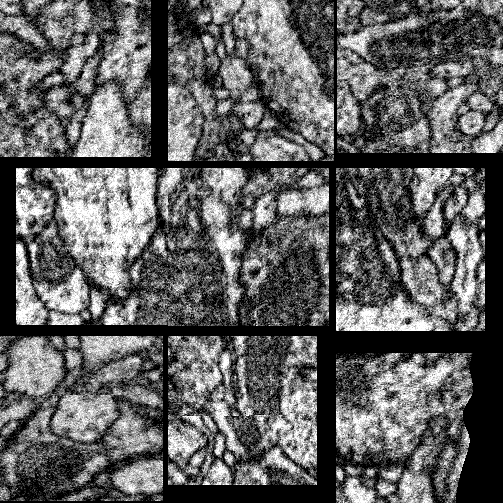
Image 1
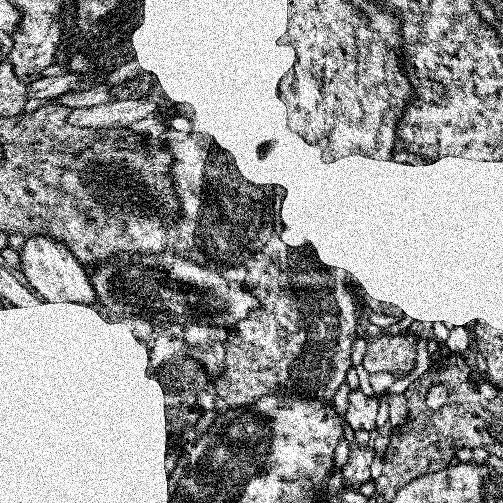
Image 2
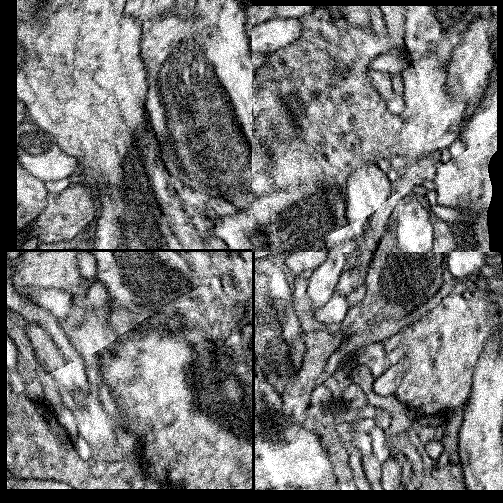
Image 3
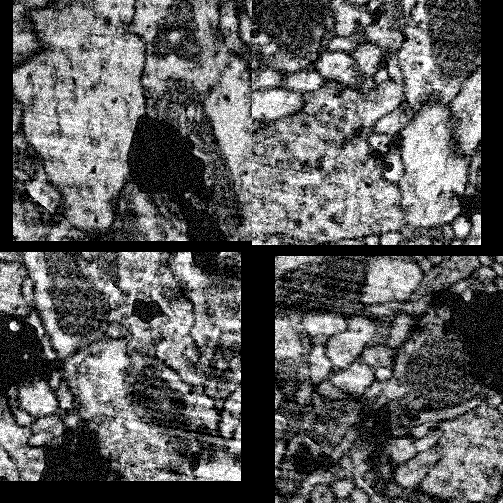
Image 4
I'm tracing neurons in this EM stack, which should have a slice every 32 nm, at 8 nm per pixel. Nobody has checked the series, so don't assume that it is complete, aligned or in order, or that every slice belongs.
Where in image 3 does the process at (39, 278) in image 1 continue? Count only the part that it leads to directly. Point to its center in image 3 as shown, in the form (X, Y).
(40, 156)

